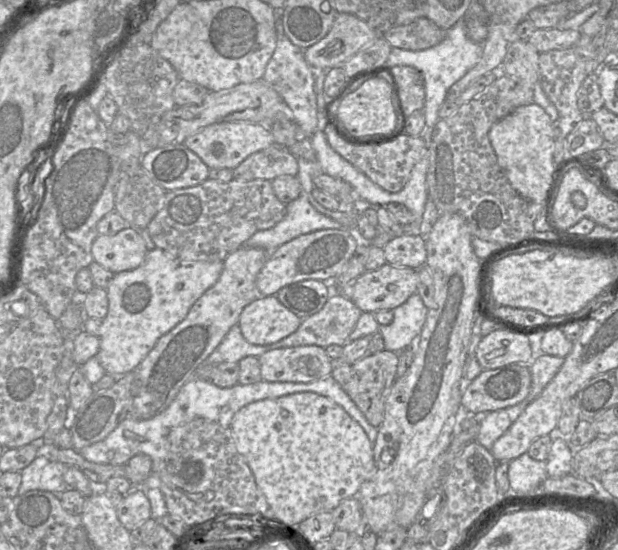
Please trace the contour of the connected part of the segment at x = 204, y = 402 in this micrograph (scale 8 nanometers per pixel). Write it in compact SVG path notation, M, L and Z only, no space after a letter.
M331 375L309 383L267 382L261 380L251 384L237 383L229 388L220 388L211 382L190 377L164 411L145 420L125 418L104 440L83 447L78 452L88 461L110 465L125 465L133 456L143 453L151 457L153 473L159 473L162 468L162 461L169 451L169 434L175 427L184 425L195 418L204 418L214 421L224 428L230 428L234 414L242 407L259 400L279 398L297 392L315 392L339 404L361 425L374 445L378 435L378 428L367 421L357 405Z

